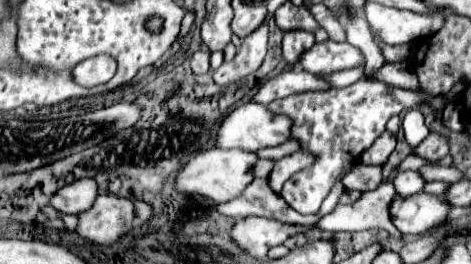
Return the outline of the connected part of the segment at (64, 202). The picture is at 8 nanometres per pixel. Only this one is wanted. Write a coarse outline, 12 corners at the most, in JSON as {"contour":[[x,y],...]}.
{"contour":[[81,178],[57,190],[51,206],[81,214],[97,198],[97,182]]}

